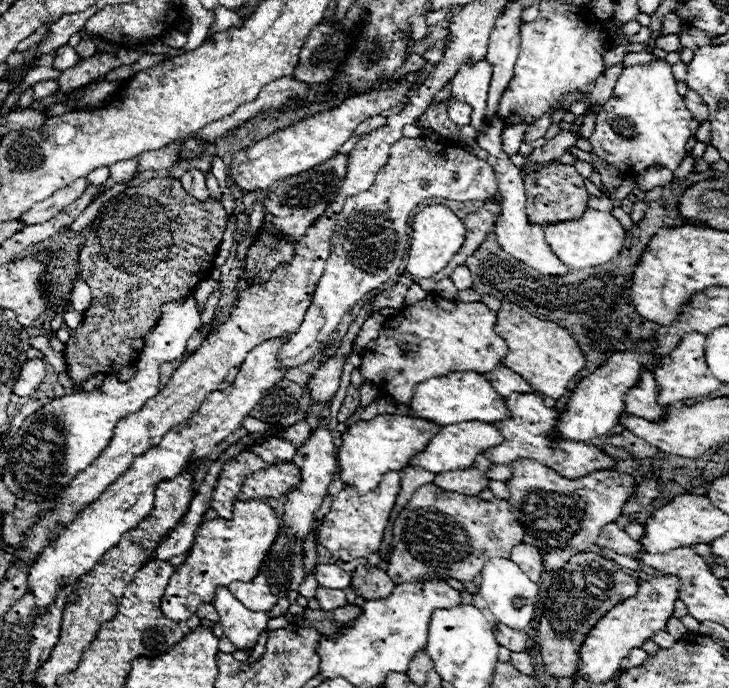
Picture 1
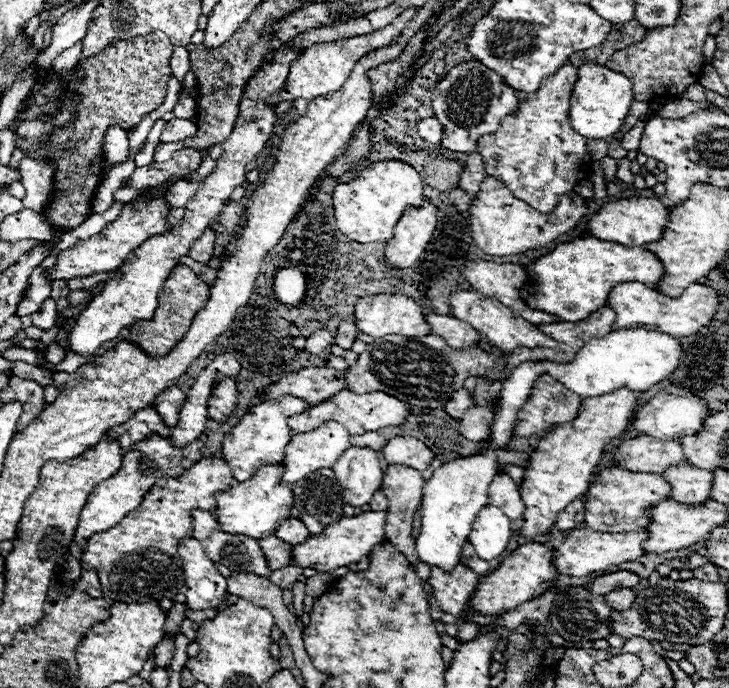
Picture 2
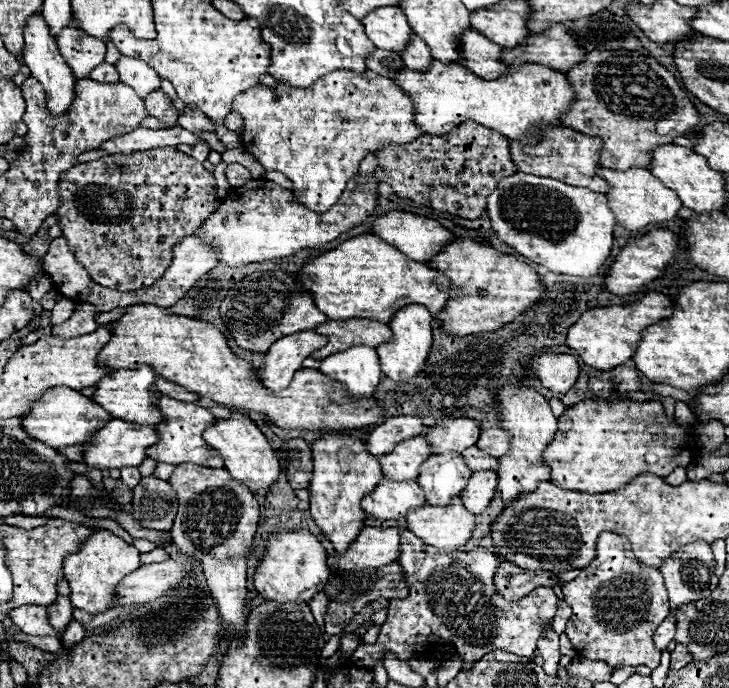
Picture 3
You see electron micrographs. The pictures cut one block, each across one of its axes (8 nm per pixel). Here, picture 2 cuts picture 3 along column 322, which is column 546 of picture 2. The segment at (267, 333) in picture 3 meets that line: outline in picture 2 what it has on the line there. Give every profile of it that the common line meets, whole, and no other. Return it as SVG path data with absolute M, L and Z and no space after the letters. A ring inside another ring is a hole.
M472 260L460 268L460 274L466 278L466 282L474 290L478 290L490 298L496 298L504 306L510 306L512 312L518 312L518 316L522 316L530 324L550 324L556 320L560 322L560 318L556 318L552 314L528 308L524 304L524 300L520 298L520 294L516 292L520 286L524 286L528 282L524 266L496 264L496 262L488 262L488 260Z

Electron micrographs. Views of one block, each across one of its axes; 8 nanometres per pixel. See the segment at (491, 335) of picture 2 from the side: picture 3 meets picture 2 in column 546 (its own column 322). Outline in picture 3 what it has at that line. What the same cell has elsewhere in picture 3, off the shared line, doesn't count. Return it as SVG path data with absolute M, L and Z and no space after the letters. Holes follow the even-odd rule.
M304 330L280 338L270 346L270 350L264 356L264 364L258 370L262 384L270 392L282 390L292 382L292 376L296 374L296 370L300 370L302 362L326 344L328 338L316 334L314 330Z

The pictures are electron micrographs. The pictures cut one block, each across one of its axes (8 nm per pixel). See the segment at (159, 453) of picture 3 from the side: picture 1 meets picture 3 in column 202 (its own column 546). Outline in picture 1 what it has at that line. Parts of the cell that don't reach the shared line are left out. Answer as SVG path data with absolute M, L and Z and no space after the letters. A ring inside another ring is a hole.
M514 392L514 396L504 398L504 404L510 410L510 418L498 420L494 426L502 432L502 436L506 436L506 440L502 444L498 444L498 448L490 448L490 452L486 452L486 458L490 462L508 464L516 458L530 458L530 460L536 460L536 462L542 462L542 464L554 468L558 474L562 474L566 478L580 478L594 470L614 466L614 460L592 444L570 442L570 440L562 440L562 442L546 440L544 434L554 428L558 414L554 408L546 408L538 394L528 392L526 396L518 396L518 392Z

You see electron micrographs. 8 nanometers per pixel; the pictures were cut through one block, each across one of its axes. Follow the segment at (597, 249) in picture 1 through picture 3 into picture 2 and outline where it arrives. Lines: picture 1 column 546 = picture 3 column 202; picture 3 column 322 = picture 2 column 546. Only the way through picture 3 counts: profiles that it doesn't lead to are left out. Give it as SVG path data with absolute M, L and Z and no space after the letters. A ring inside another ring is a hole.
M486 176L486 180L482 180L480 192L474 196L470 204L470 230L476 246L482 252L492 256L512 256L550 244L558 236L574 230L576 224L584 218L584 214L586 214L584 198L580 198L576 192L564 194L558 206L552 212L544 214L512 196L512 192L506 188L502 180Z

